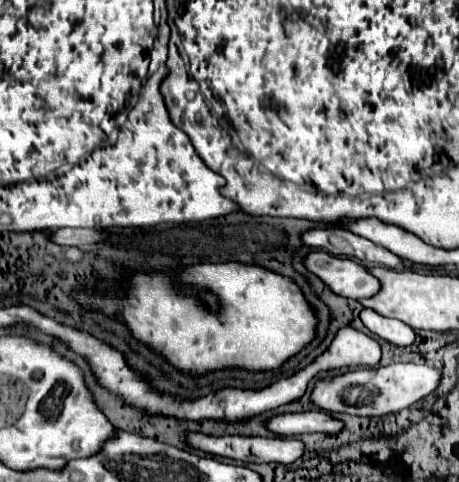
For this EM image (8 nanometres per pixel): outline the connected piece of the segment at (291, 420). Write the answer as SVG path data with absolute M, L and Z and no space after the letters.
M306 411L306 413L290 413L272 417L268 429L276 435L304 435L304 433L330 433L336 435L344 429L344 423L334 419L324 411Z

